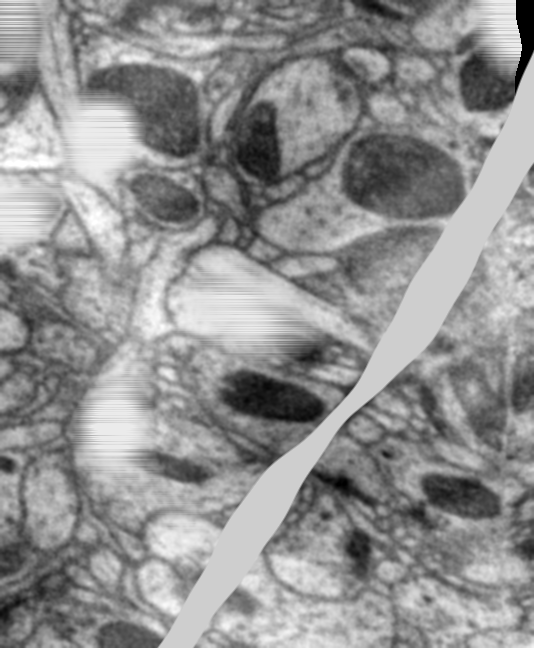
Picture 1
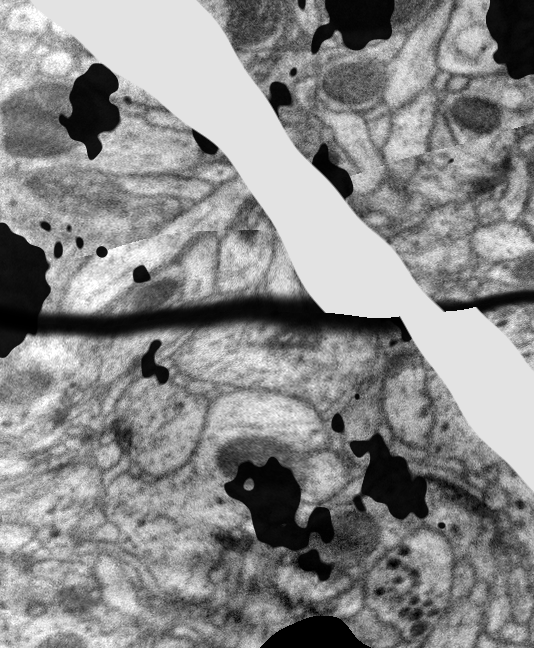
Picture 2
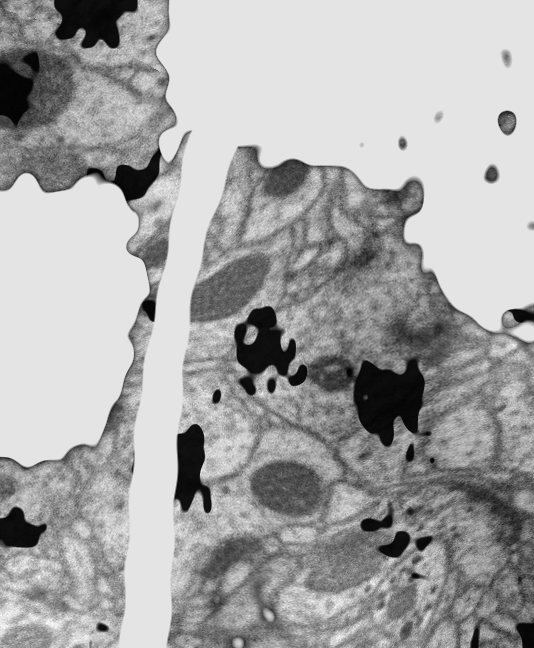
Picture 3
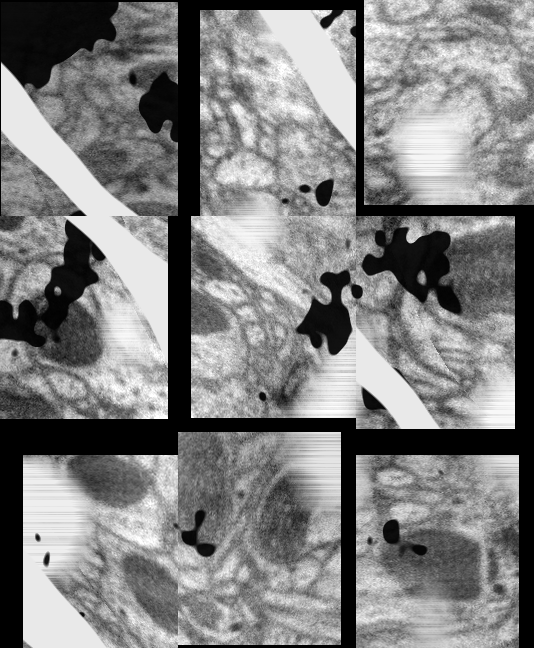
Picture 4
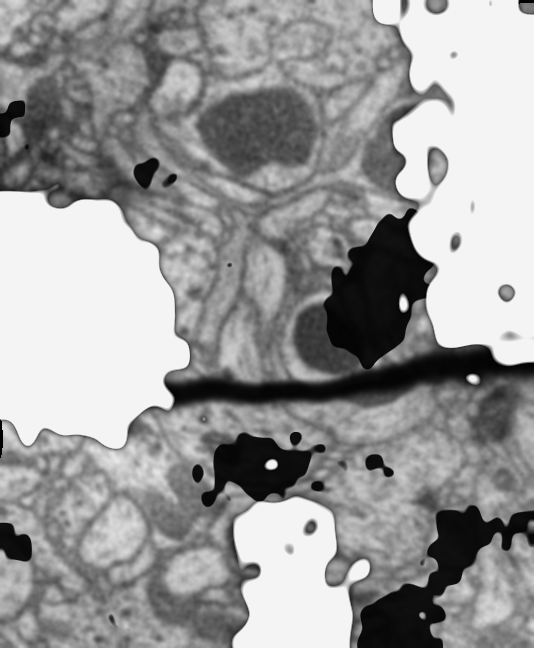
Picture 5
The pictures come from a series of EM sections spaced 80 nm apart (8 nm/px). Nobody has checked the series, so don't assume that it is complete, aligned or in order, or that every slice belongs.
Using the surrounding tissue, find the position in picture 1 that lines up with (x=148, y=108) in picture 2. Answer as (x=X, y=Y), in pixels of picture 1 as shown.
(x=297, y=173)

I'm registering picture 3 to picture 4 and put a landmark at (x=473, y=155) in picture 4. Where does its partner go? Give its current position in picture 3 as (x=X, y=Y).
(x=441, y=485)

